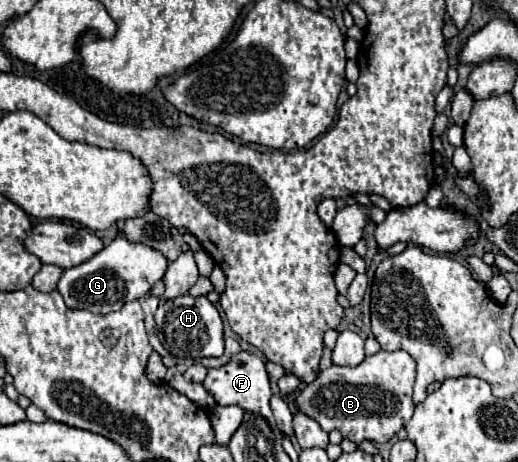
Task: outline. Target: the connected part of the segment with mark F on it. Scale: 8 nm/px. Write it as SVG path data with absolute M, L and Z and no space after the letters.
M242 351L238 355L232 357L232 361L220 369L210 369L206 379L204 379L204 389L214 397L216 405L238 405L246 411L252 411L252 413L258 413L262 417L266 417L266 421L272 425L272 429L278 433L280 439L282 433L276 429L274 425L274 417L272 417L272 411L270 411L270 397L272 397L272 389L270 389L270 379L268 379L268 373L266 373L266 367L264 367L264 361L248 351Z

